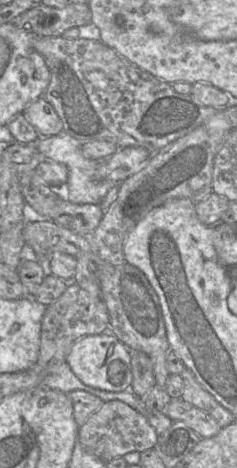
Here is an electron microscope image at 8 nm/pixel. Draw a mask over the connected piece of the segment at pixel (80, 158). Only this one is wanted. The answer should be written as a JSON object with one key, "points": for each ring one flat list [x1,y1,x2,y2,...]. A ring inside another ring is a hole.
{"points":[[61,131,58,135,38,140,36,149,37,153,64,164,68,168,69,176,66,182,66,191,61,192,61,199,68,200,74,204,98,204,103,213,105,213,116,200,120,184,112,181,94,180,94,174,100,161,85,158,81,152,82,144,79,140]]}

